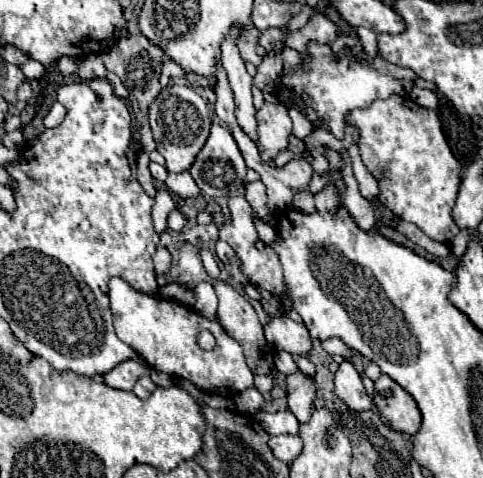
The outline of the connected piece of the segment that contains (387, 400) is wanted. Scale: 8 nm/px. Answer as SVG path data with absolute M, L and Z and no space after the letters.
M386 374L374 382L374 404L378 406L378 414L394 432L404 432L410 436L418 432L422 416L416 402Z

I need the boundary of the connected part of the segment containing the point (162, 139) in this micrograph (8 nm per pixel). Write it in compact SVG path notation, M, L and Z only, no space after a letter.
M166 86L150 104L148 118L156 140L156 150L166 160L166 170L174 174L188 172L210 134L212 120L208 116L204 100L190 86Z

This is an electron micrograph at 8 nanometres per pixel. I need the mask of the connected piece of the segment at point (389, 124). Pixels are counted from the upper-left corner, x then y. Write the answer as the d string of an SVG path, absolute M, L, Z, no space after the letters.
M392 96L390 100L376 100L366 110L356 110L348 114L348 124L360 128L360 152L366 168L378 178L380 196L378 200L390 208L398 218L416 224L432 240L450 242L458 234L458 226L452 220L452 202L460 188L460 162L450 152L450 146L442 134L440 118L434 110L426 110L402 96Z

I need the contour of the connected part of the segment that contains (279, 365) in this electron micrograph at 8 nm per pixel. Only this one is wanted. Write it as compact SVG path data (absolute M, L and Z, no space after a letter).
M278 350L278 352L276 352L274 364L276 364L276 370L282 372L282 374L290 374L290 372L296 368L292 356L290 356L288 352L284 352L284 350Z

